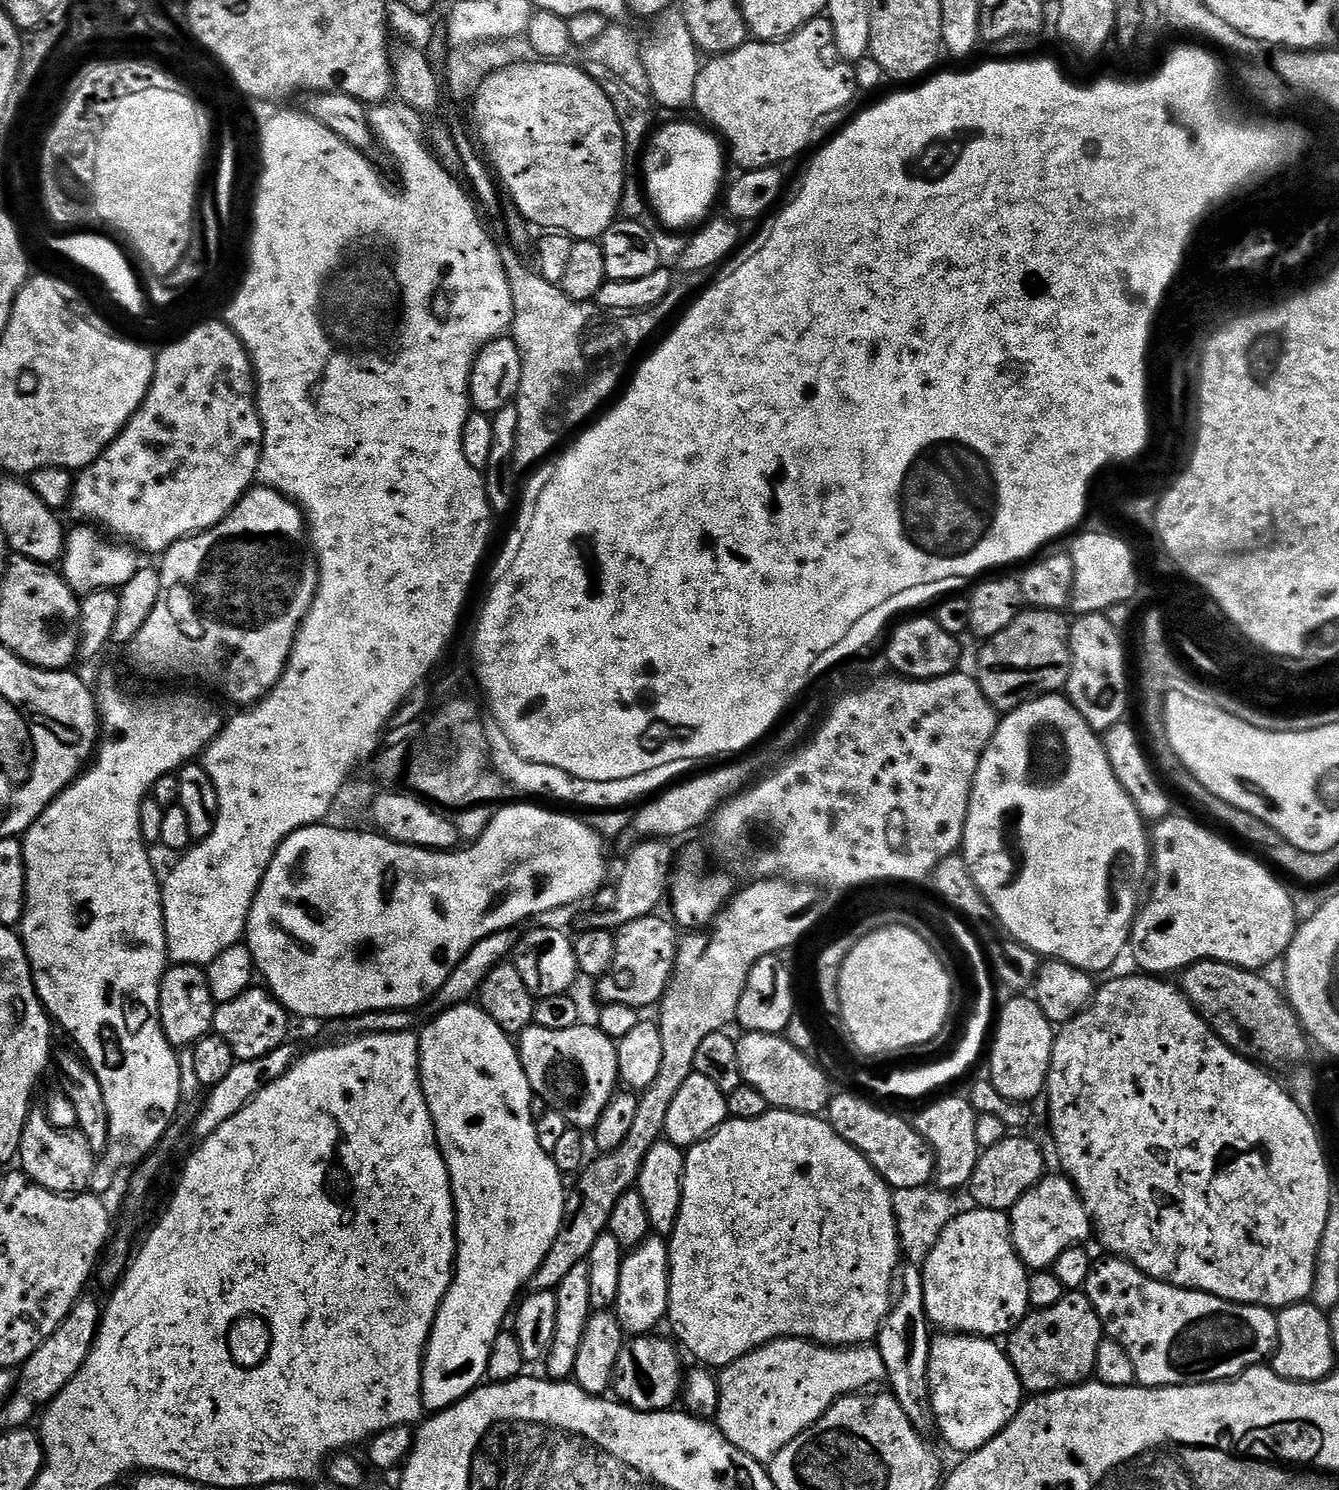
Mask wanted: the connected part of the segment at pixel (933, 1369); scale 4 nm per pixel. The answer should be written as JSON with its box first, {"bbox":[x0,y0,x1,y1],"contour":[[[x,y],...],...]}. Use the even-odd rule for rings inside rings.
{"bbox":[928,1334,1025,1454],"contour":[[[940,1334],[931,1341],[928,1358],[928,1390],[932,1399],[932,1414],[935,1427],[944,1435],[944,1440],[960,1454],[977,1452],[986,1446],[1016,1417],[1025,1399],[1024,1387],[1018,1374],[1008,1360],[1008,1353],[1000,1348],[995,1339],[963,1334]]]}

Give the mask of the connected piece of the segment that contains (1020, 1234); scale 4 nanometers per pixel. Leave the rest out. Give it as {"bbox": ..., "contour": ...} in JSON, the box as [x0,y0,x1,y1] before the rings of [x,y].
{"bbox":[1010,1175,1094,1270],"contour":[[[1045,1175],[1010,1210],[1012,1241],[1029,1270],[1051,1269],[1060,1255],[1071,1248],[1087,1245],[1087,1240],[1094,1236],[1092,1218],[1076,1193],[1076,1187],[1063,1175],[1055,1175]]]}

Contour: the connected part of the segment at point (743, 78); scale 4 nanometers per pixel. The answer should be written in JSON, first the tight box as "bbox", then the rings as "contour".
{"bbox":[693,14,858,170],"contour":[[[821,14],[821,15],[819,15],[819,16],[816,16],[816,17],[815,17],[815,18],[813,18],[813,19],[812,19],[812,20],[811,20],[811,21],[810,21],[810,22],[806,22],[806,23],[805,23],[805,24],[804,24],[804,25],[802,25],[802,26],[801,26],[801,28],[800,28],[800,29],[798,29],[798,31],[796,31],[796,32],[794,32],[794,33],[792,33],[792,35],[791,35],[791,36],[786,36],[786,37],[784,37],[784,39],[783,39],[783,40],[757,40],[757,39],[755,39],[755,38],[752,38],[752,39],[749,39],[749,40],[748,40],[748,41],[747,41],[747,42],[745,42],[745,43],[743,43],[743,44],[740,44],[740,45],[739,45],[739,46],[737,46],[737,48],[733,48],[733,49],[732,49],[732,51],[730,51],[730,52],[722,52],[722,53],[719,53],[719,54],[716,54],[716,55],[713,55],[713,56],[712,56],[712,57],[711,57],[711,59],[709,59],[709,60],[712,60],[712,61],[710,61],[710,62],[709,62],[709,64],[708,64],[708,65],[706,65],[706,63],[705,63],[705,64],[704,64],[704,65],[703,65],[703,67],[701,67],[701,68],[700,68],[700,69],[699,69],[699,72],[698,72],[698,74],[697,74],[697,82],[696,82],[696,85],[695,85],[695,86],[694,86],[694,94],[693,94],[693,101],[694,101],[694,108],[697,108],[697,110],[698,110],[698,111],[700,111],[700,112],[701,112],[701,114],[702,114],[702,115],[704,115],[704,116],[705,116],[705,118],[706,118],[706,119],[708,119],[708,120],[709,120],[709,122],[710,122],[710,123],[712,123],[712,124],[713,124],[713,125],[712,125],[712,124],[710,124],[710,123],[708,123],[708,124],[709,124],[709,125],[711,125],[711,127],[712,127],[712,128],[713,128],[713,129],[715,129],[715,131],[716,131],[716,132],[717,132],[717,133],[719,133],[719,135],[720,135],[720,136],[721,136],[721,137],[723,137],[723,139],[724,139],[724,140],[725,140],[725,141],[726,141],[726,148],[727,148],[727,151],[728,151],[728,152],[729,152],[729,153],[730,153],[730,156],[731,156],[731,152],[730,152],[730,151],[732,151],[732,156],[733,156],[733,158],[734,158],[734,159],[736,159],[736,160],[737,160],[737,162],[738,162],[738,163],[740,163],[740,164],[741,164],[741,165],[740,165],[740,166],[739,166],[739,167],[740,167],[740,168],[741,168],[741,169],[744,169],[744,170],[751,170],[751,169],[753,169],[753,168],[771,168],[771,167],[773,167],[773,166],[780,166],[780,165],[783,165],[783,163],[782,163],[782,162],[783,162],[783,160],[792,160],[792,159],[794,159],[794,158],[795,158],[795,156],[796,156],[796,155],[798,155],[798,154],[799,154],[799,152],[800,152],[800,151],[802,151],[802,150],[803,150],[803,148],[804,148],[804,147],[806,147],[806,146],[807,146],[807,144],[808,144],[808,143],[810,143],[810,142],[811,142],[811,140],[812,140],[812,131],[814,131],[814,130],[815,130],[815,128],[816,128],[816,123],[818,123],[818,122],[819,122],[819,120],[824,120],[824,119],[826,119],[826,118],[827,118],[827,116],[832,116],[832,115],[834,115],[834,114],[835,114],[835,112],[840,112],[840,111],[842,111],[842,110],[843,110],[843,108],[844,108],[844,107],[846,107],[846,106],[847,106],[847,104],[848,104],[848,103],[850,103],[850,102],[851,102],[851,100],[852,100],[852,99],[854,99],[854,98],[855,98],[855,96],[858,96],[858,89],[857,89],[857,87],[856,87],[856,74],[855,74],[855,71],[854,71],[854,68],[853,68],[853,65],[852,65],[852,64],[851,64],[851,63],[849,63],[849,61],[846,61],[846,60],[843,60],[843,59],[842,59],[842,57],[841,57],[841,56],[840,56],[840,55],[839,55],[839,54],[838,54],[838,50],[837,50],[837,49],[836,49],[836,43],[835,43],[835,42],[834,42],[834,32],[833,32],[833,30],[832,30],[832,23],[830,23],[830,21],[828,21],[828,17],[827,17],[827,15],[824,15],[824,14]]]}

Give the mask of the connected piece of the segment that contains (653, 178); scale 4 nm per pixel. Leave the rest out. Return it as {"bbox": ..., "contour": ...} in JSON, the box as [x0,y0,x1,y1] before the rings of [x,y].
{"bbox":[642,122,723,230],"contour":[[[674,122],[658,130],[651,135],[642,157],[642,183],[647,203],[668,228],[676,230],[694,222],[701,223],[722,190],[723,145],[715,133],[690,122]]]}

